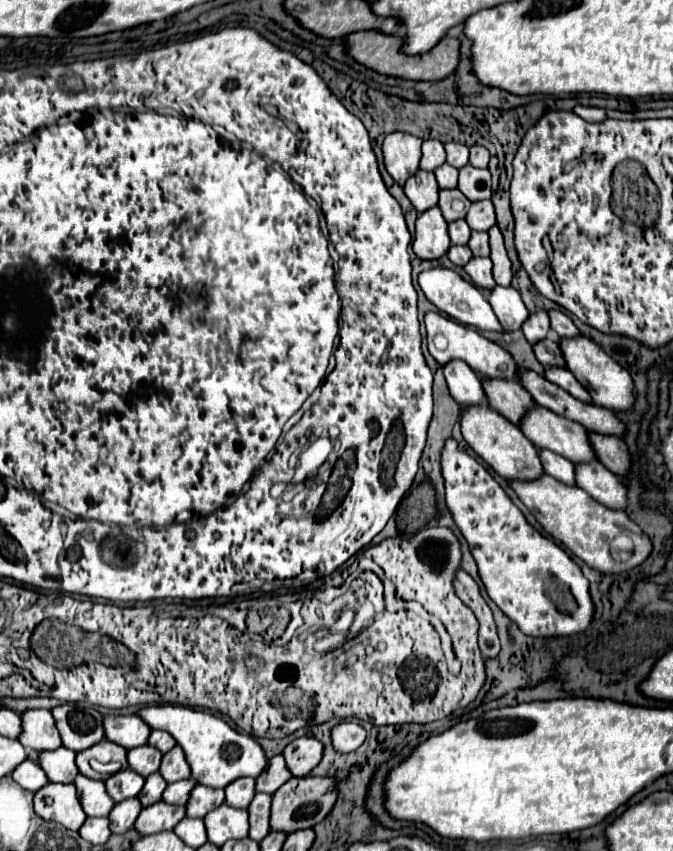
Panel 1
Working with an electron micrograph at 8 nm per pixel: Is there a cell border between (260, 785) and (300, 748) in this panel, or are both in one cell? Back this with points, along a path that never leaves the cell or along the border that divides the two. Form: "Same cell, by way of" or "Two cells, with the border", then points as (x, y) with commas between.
Two cells, with the border (281, 754), (284, 757), (284, 760), (287, 764), (287, 769), (290, 769), (292, 776)

